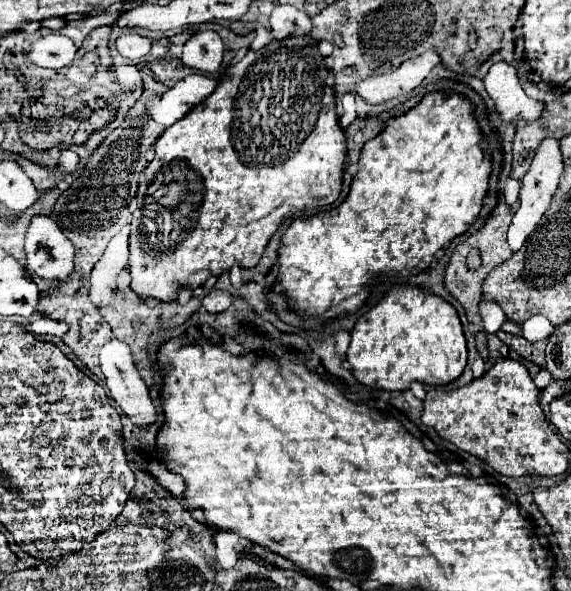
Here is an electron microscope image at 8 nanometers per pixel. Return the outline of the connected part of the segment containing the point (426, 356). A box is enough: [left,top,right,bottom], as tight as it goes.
[347,285,467,391]

